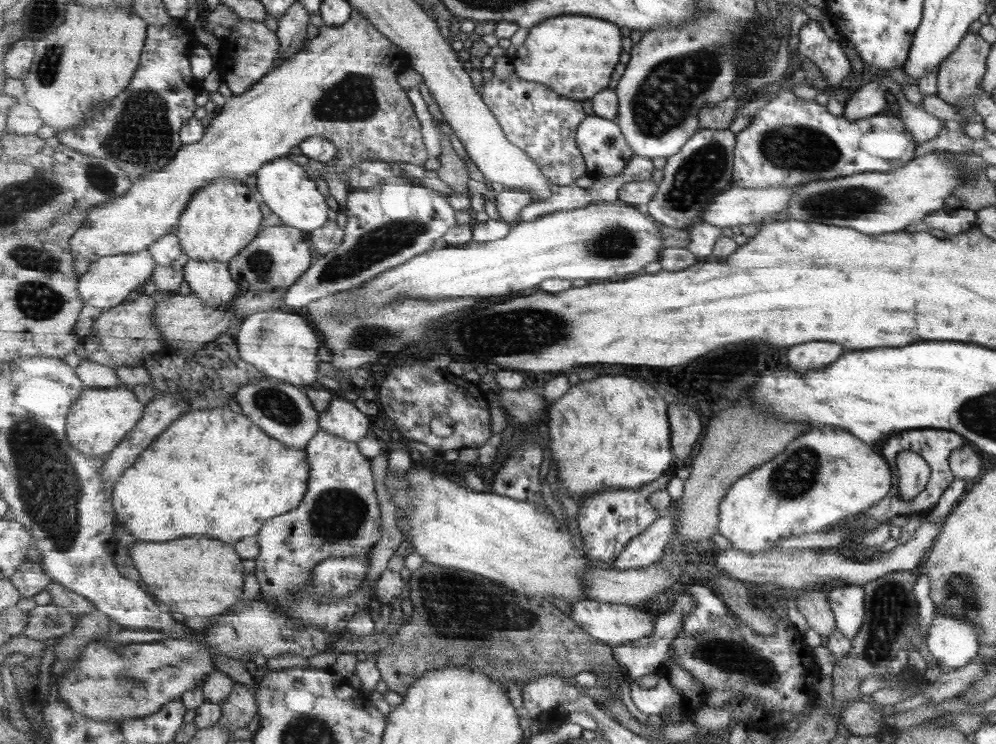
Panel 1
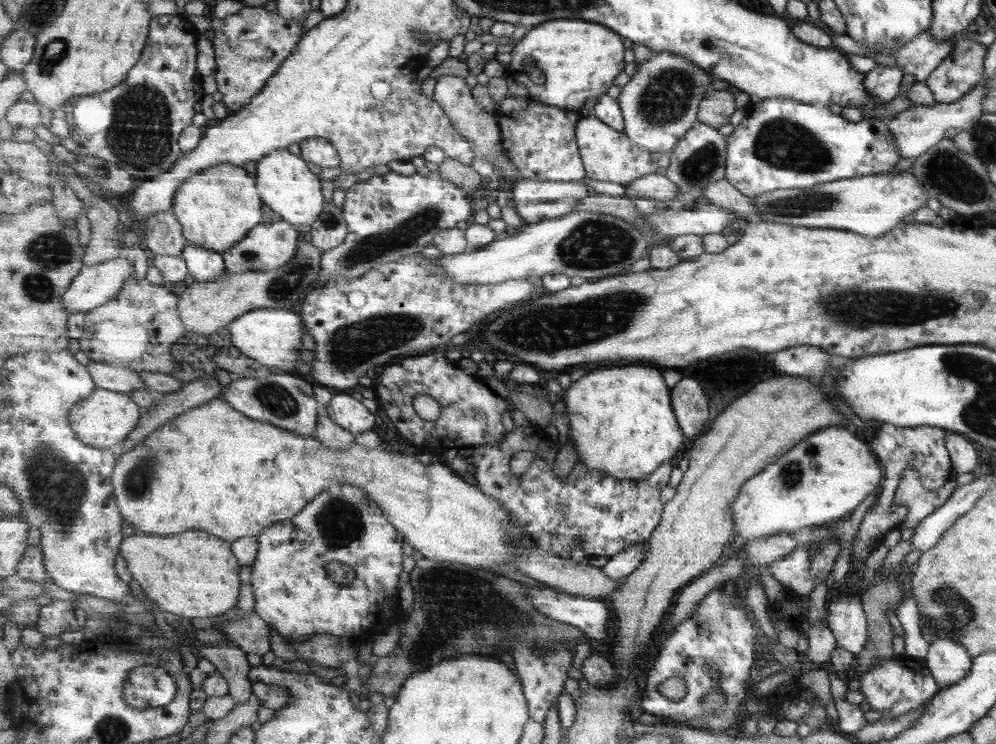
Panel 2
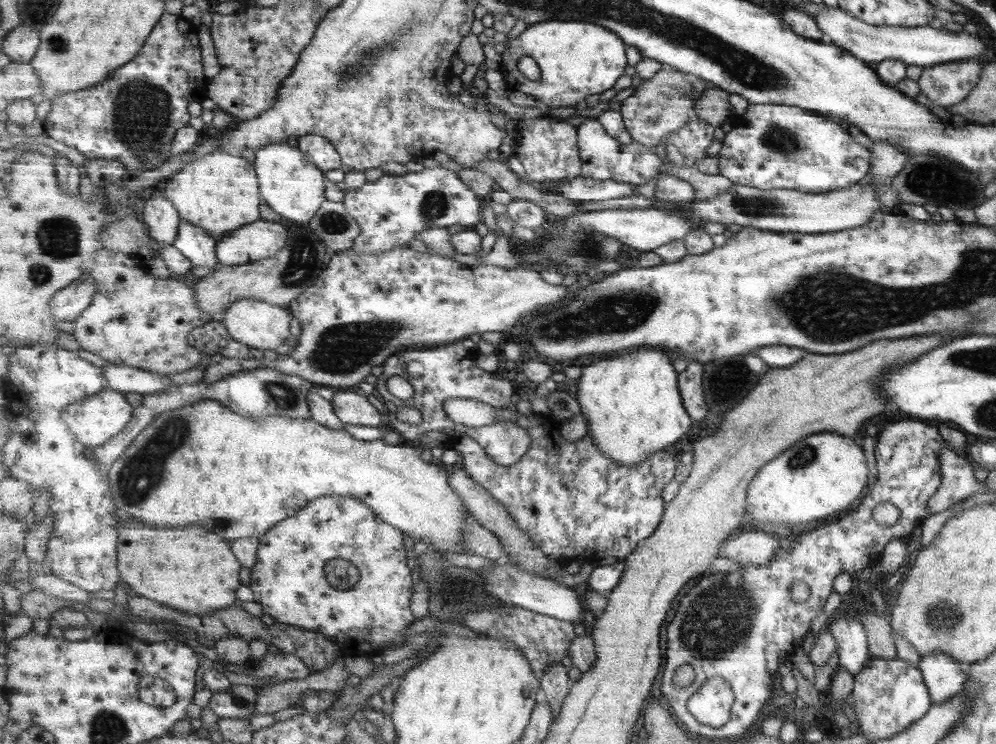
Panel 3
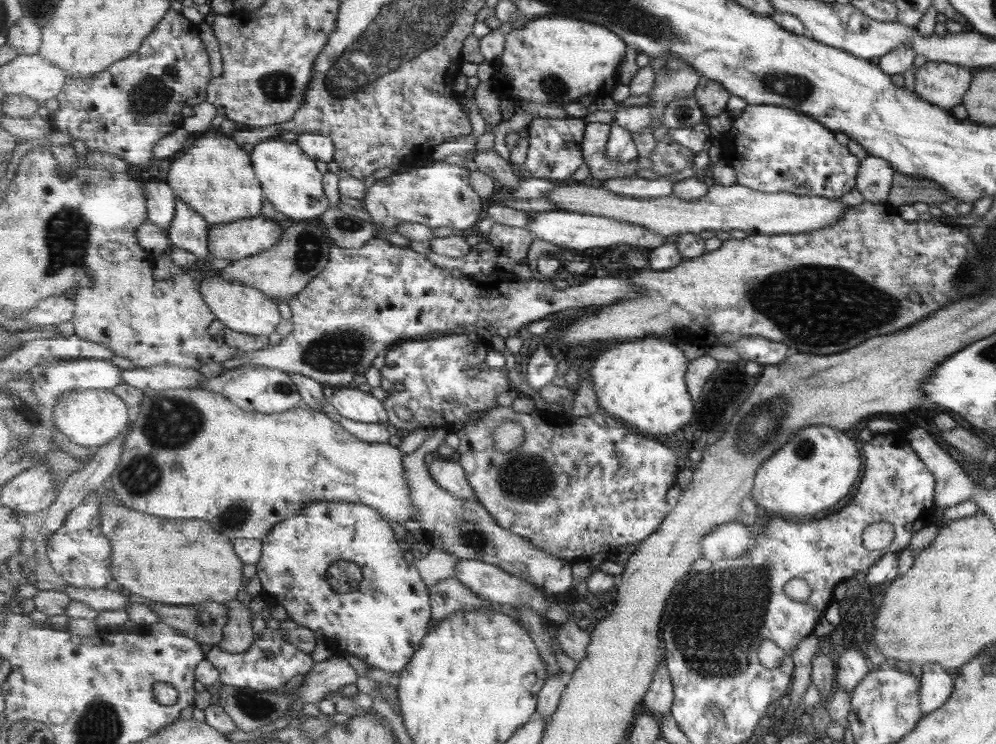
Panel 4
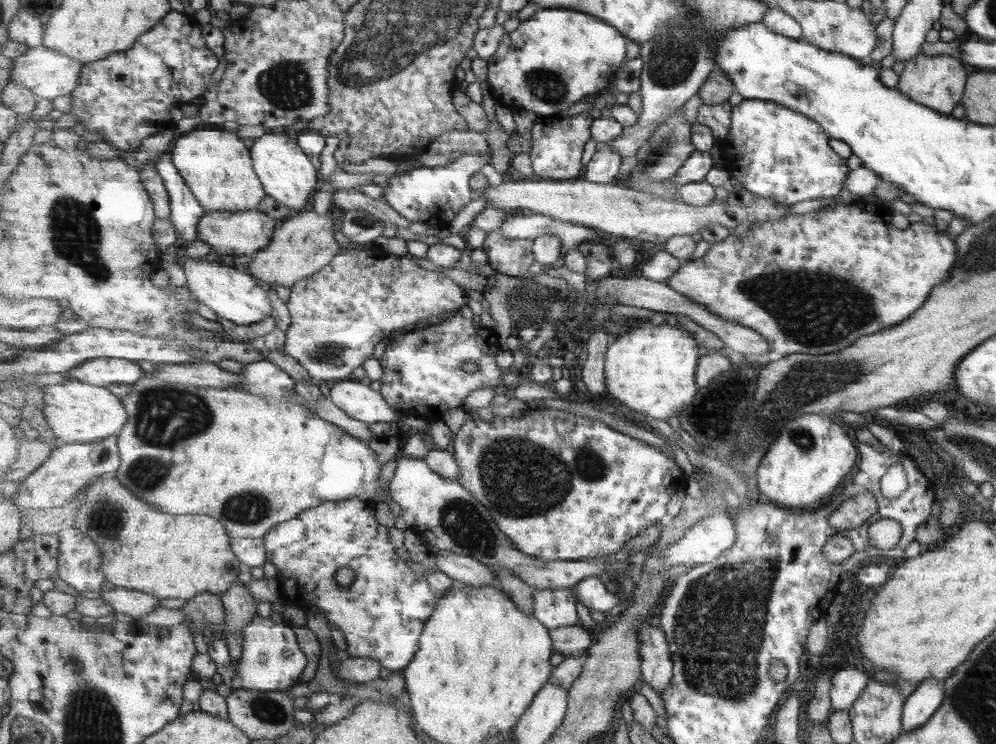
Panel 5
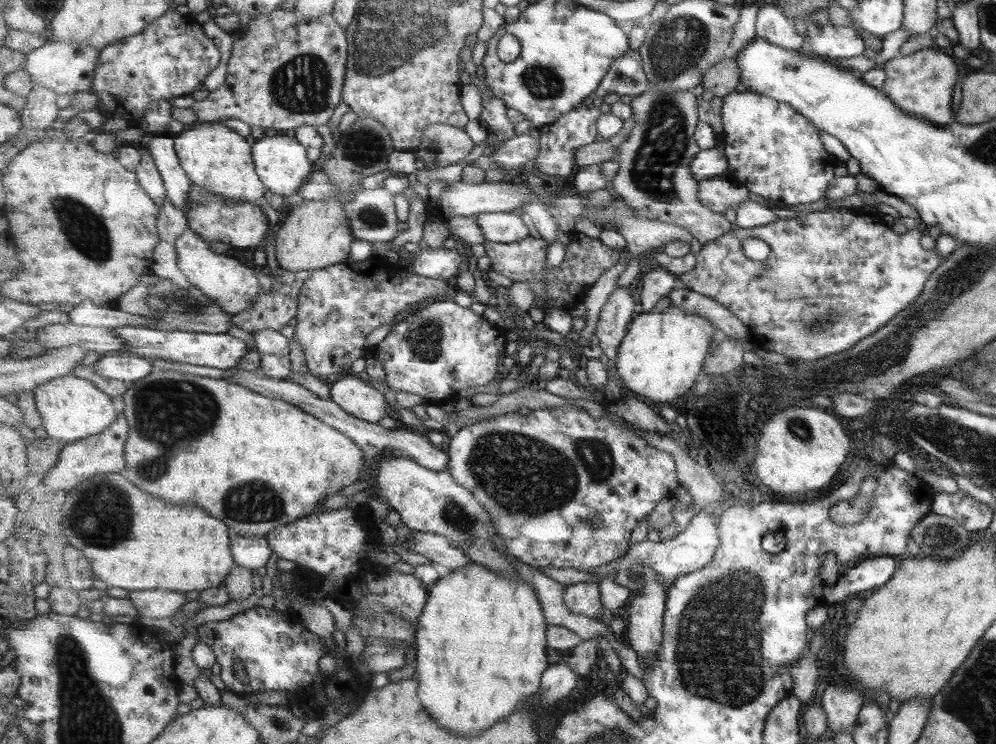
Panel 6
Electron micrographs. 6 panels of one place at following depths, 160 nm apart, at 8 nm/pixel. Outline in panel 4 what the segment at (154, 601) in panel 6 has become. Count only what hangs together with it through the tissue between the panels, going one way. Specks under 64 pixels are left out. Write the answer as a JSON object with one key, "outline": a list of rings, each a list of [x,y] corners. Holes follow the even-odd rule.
{"outline":[[[66,584],[62,588],[72,600],[84,602],[95,608],[99,613],[103,611],[125,610],[129,604],[127,601],[128,592],[126,591],[113,591],[105,588],[90,589],[90,588],[77,588]]]}

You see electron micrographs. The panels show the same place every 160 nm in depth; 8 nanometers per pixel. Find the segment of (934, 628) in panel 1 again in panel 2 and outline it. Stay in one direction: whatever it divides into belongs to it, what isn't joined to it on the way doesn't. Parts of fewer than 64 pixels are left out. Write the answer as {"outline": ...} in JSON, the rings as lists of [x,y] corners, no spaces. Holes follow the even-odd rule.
{"outline":[[[938,638],[930,642],[922,663],[929,669],[936,685],[947,688],[969,673],[973,658],[955,639]]]}

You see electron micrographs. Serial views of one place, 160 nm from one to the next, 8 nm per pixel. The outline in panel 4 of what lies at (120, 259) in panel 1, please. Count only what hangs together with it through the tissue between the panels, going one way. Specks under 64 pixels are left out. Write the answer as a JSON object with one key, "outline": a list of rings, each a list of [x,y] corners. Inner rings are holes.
{"outline":[[[50,296],[42,300],[33,310],[22,316],[18,327],[36,328],[37,326],[53,326],[74,319],[77,305],[73,296]]]}

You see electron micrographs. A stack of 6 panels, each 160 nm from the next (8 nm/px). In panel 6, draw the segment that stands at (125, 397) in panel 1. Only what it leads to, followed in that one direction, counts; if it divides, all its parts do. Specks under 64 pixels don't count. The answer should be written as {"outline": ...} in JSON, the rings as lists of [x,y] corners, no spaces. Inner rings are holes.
{"outline":[[[74,374],[38,386],[35,406],[43,415],[44,428],[49,436],[65,441],[67,444],[101,434],[120,417],[111,395],[103,392],[94,382],[76,377]]]}

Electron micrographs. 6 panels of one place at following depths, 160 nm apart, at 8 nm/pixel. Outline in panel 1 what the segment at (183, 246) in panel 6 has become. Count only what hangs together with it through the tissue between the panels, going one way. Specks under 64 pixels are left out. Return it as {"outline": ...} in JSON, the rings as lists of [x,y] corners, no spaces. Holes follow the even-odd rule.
{"outline":[[[271,309],[248,315],[237,333],[239,352],[267,376],[302,388],[319,386],[319,347],[321,335],[303,315]]]}

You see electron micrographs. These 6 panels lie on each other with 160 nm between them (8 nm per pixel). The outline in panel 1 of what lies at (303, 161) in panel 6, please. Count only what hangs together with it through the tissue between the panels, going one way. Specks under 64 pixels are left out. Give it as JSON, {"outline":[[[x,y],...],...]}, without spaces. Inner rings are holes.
{"outline":[[[287,157],[262,166],[257,176],[257,189],[262,201],[267,203],[287,226],[311,233],[329,222],[330,208],[325,194],[317,190],[317,184],[309,178],[309,173]]]}

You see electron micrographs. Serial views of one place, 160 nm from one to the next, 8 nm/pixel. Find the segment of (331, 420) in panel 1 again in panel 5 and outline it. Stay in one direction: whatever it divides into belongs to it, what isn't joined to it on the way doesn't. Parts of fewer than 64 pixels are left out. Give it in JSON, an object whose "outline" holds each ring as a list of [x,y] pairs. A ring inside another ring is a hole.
{"outline":[[[358,380],[336,381],[330,389],[329,399],[351,418],[375,424],[398,420],[395,409],[383,398],[380,392],[373,390]]]}

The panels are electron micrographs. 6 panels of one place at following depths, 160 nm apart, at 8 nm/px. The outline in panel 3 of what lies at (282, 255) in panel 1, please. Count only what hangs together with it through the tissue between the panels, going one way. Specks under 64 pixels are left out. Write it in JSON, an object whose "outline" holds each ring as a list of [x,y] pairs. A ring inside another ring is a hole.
{"outline":[[[258,220],[218,241],[220,265],[237,266],[277,256],[290,241],[283,224]]]}

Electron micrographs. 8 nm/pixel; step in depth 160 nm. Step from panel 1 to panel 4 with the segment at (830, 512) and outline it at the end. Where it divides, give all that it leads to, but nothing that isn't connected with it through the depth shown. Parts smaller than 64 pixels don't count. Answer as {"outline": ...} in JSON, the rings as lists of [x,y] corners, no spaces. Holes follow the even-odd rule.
{"outline":[[[823,425],[803,428],[758,470],[752,499],[758,509],[781,516],[809,516],[829,510],[845,498],[861,472],[861,456],[857,446],[841,432]]]}

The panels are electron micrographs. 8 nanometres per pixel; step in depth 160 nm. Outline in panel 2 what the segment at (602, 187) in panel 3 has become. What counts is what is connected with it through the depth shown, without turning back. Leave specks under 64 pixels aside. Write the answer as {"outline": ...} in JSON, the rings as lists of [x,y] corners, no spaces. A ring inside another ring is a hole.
{"outline":[[[525,179],[517,181],[511,190],[513,206],[551,202],[565,197],[584,199],[593,194],[580,182],[559,182],[549,180]]]}

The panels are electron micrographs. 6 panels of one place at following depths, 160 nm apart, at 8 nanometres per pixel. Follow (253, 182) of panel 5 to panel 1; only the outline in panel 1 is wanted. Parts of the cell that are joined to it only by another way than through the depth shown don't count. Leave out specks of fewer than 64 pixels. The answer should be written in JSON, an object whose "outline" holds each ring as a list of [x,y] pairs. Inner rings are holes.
{"outline":[[[219,178],[203,187],[187,205],[176,230],[190,260],[216,260],[229,265],[262,231],[262,202],[259,195],[238,178]]]}

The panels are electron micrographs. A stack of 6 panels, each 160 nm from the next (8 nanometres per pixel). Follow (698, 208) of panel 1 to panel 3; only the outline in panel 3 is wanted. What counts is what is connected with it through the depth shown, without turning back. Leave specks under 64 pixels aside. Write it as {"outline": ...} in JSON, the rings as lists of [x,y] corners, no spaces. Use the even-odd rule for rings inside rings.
{"outline":[[[698,116],[694,117],[687,126],[684,126],[681,130],[677,130],[677,132],[667,138],[667,144],[665,145],[667,150],[666,161],[679,168],[682,166],[686,166],[687,168],[697,166],[700,160],[705,160],[708,157],[707,149],[716,142],[715,130],[717,128],[709,121],[703,120]]]}

